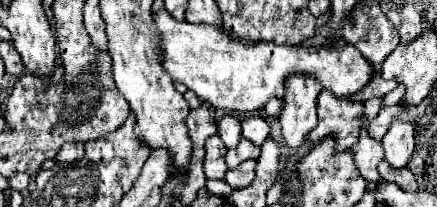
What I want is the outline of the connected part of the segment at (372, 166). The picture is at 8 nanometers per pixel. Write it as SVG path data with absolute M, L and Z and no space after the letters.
M363 124L361 130L361 138L359 142L351 148L353 150L353 158L355 158L355 166L361 172L361 176L367 182L379 182L379 172L377 172L377 164L383 160L383 148L381 142L371 140L367 136L367 124Z

